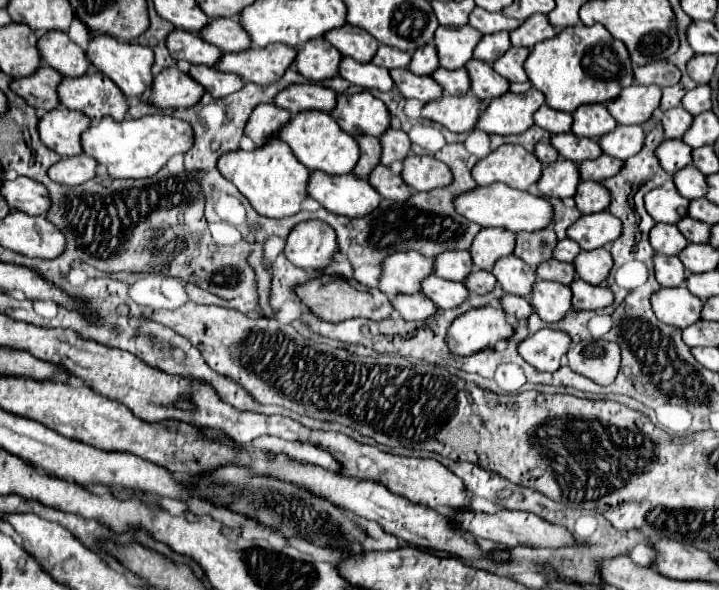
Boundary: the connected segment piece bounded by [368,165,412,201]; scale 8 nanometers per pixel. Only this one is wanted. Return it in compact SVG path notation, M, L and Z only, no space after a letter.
M378 165L372 171L372 177L368 179L378 193L384 199L392 199L392 201L408 201L412 197L412 189L404 183L402 177L396 177L390 173L390 169L386 165Z

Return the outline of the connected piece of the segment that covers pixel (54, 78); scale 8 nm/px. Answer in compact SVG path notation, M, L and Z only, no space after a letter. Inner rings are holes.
M42 65L34 75L24 79L14 79L10 87L34 109L52 111L60 105L60 99L58 99L60 83L62 83L62 75L56 69Z

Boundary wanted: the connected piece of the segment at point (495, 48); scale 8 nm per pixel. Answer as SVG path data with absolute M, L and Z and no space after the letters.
M500 31L500 33L492 33L492 35L484 35L482 41L476 45L474 49L474 59L484 61L484 63L494 63L498 57L502 57L510 47L510 37L508 33Z

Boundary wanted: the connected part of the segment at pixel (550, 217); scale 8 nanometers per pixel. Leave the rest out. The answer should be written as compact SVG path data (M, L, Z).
M504 183L476 187L472 193L464 193L464 197L456 199L456 211L464 215L468 221L474 221L482 227L502 227L514 233L542 231L554 225L554 207L546 197L538 197L528 191L518 191Z

